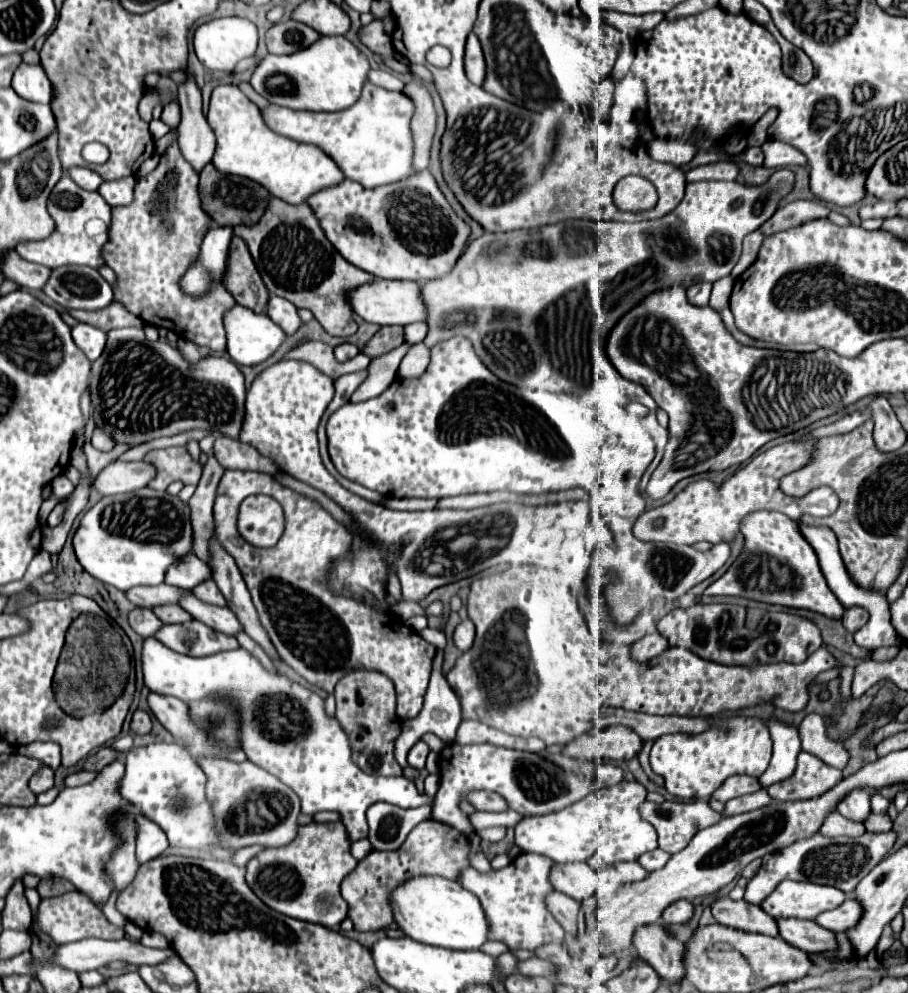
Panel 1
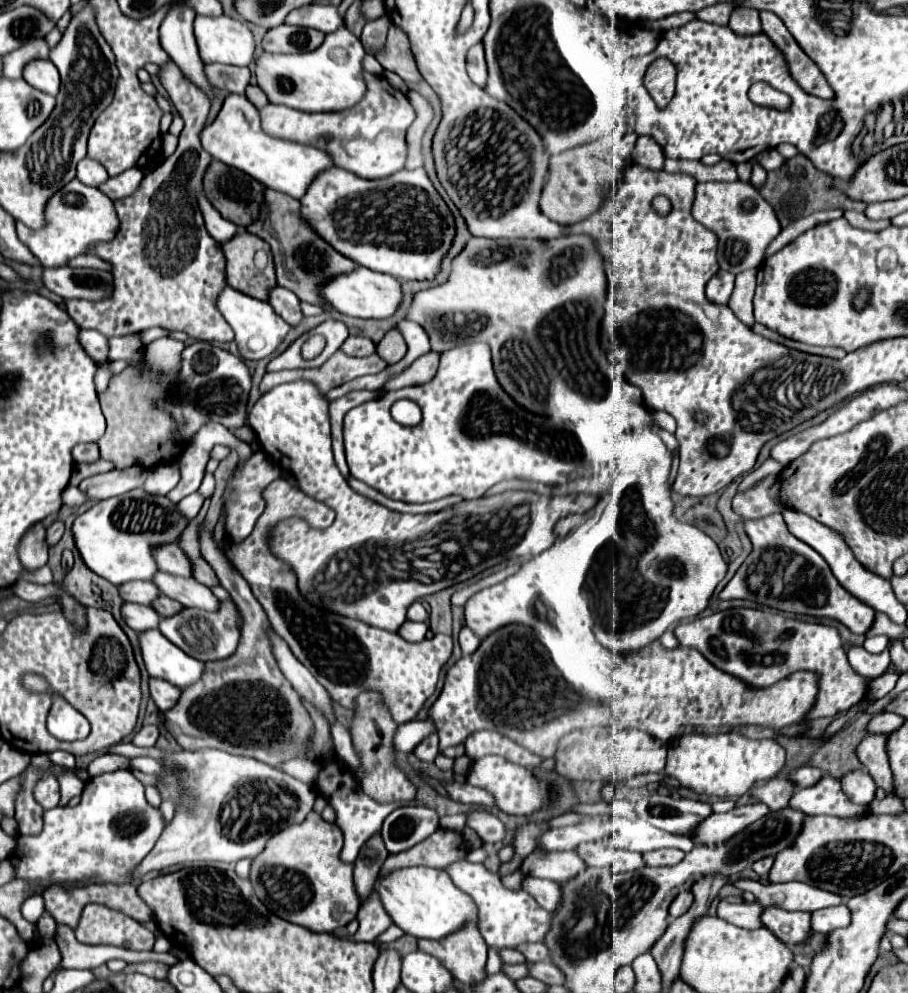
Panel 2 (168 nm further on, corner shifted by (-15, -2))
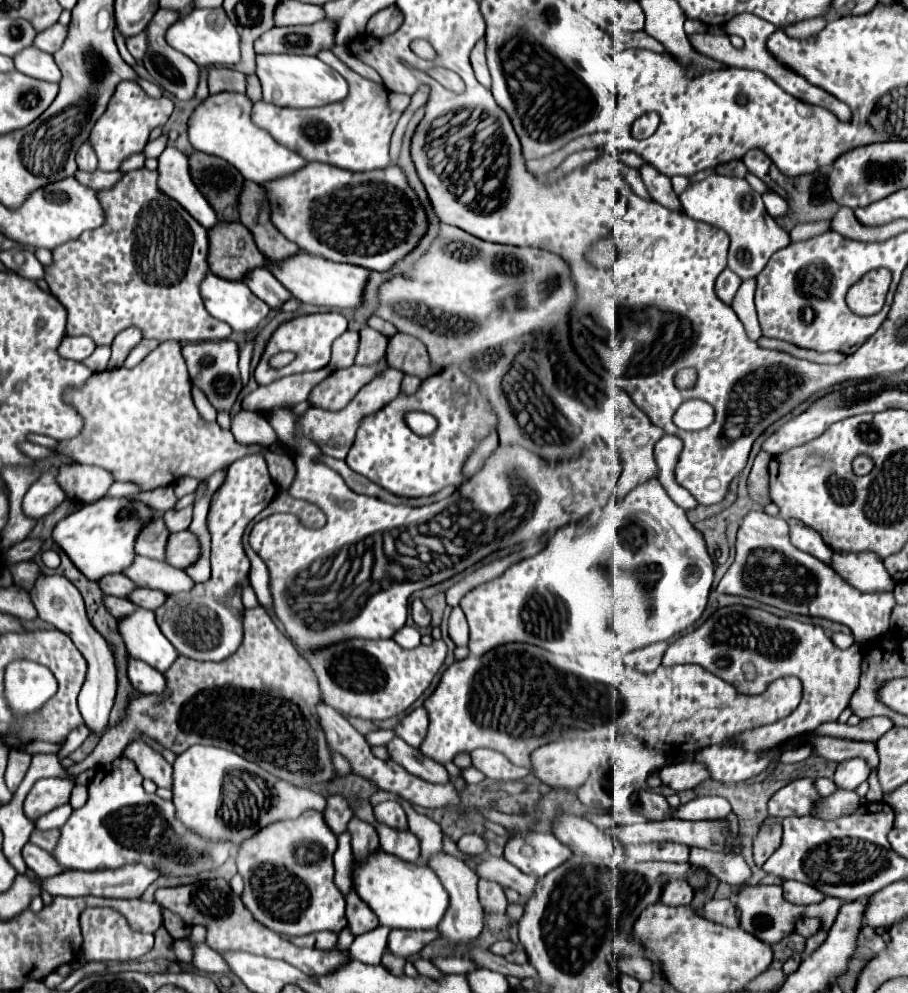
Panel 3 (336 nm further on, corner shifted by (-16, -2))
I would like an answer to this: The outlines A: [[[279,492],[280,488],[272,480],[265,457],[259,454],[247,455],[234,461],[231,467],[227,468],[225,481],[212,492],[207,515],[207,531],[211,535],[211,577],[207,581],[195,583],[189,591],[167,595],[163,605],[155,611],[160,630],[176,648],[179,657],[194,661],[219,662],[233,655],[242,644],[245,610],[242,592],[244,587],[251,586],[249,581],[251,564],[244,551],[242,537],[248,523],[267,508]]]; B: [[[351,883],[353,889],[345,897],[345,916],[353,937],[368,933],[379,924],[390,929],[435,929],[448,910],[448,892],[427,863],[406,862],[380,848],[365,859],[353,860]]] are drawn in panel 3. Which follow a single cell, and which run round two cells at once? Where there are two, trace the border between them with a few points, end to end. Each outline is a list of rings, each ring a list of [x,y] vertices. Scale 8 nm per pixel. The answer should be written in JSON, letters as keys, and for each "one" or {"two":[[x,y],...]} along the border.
{"A":"one","B":{"two":[[354,888],[355,892],[371,909],[379,923]]}}

